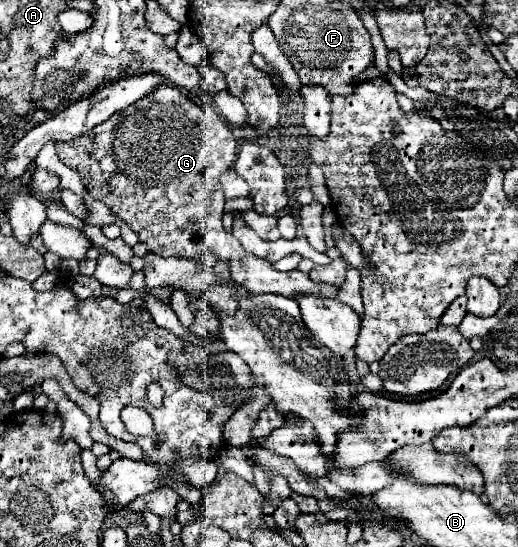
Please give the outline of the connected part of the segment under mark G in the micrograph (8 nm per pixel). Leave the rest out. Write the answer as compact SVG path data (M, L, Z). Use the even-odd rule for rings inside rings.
M161 84L159 88L155 88L155 92L147 94L143 100L137 100L123 112L117 112L77 140L57 142L57 154L65 166L81 176L89 196L103 202L115 212L117 218L127 222L131 230L137 232L139 240L149 246L149 252L155 252L163 258L199 258L203 250L211 250L217 254L217 260L227 260L231 264L231 280L253 294L275 292L287 298L295 298L297 294L317 294L321 298L337 296L335 286L315 284L307 274L299 270L275 270L267 260L259 260L257 256L245 252L239 240L223 230L221 220L225 214L225 196L219 176L233 166L237 158L237 140L233 138L233 132L229 130L223 116L215 114L211 106L203 108L195 104L177 86Z

